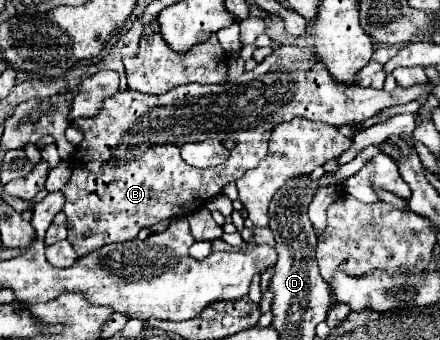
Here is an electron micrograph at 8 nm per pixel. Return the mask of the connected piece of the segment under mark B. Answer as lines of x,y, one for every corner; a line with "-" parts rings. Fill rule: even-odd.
279,46
255,70
243,72
237,80
221,86
183,84
171,88
161,96
149,96
131,90
117,92
115,96
105,100
101,114
93,118
79,118
77,122
73,122
73,126
85,132
85,138
73,152
71,158
73,176
63,186
65,192
63,212
67,214
67,230
69,230
67,240
73,244
77,256
85,256
93,252
97,246
133,240
141,228
145,226
149,228
155,222
189,216
191,212
201,208
207,200
221,194
229,182
235,182
265,158
269,134
281,122
289,122
297,116
327,122
331,126
365,122
383,108
411,102
413,98
417,98
417,94
421,94
421,90
405,90
397,86
393,92
385,92
337,82
329,74
329,70
321,66
319,60
313,58
311,48
299,48
299,46
-
201,138
223,138
223,140
233,138
237,144
231,148
231,154
225,164
215,168
195,168
185,164
179,150
185,142

